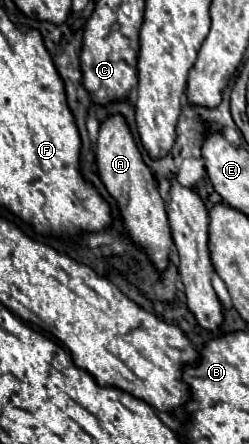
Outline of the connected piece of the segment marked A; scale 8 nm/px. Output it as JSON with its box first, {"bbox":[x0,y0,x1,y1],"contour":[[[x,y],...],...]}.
{"bbox":[95,114,173,268],"contour":[[[121,114],[107,116],[99,126],[97,136],[97,152],[95,152],[99,176],[103,178],[103,184],[107,186],[107,192],[117,200],[125,228],[135,244],[147,250],[151,260],[157,264],[157,268],[165,268],[169,260],[169,250],[173,246],[171,242],[171,228],[167,222],[165,202],[157,192],[157,182],[149,170],[149,166],[143,162],[143,156],[133,140],[133,134]]]}

